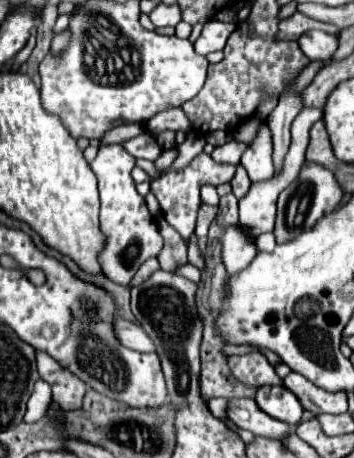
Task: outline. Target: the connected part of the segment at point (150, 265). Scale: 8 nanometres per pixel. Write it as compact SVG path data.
M150 258L150 260L146 260L140 268L138 268L138 272L134 274L134 278L132 278L132 282L130 282L130 288L134 288L134 284L142 284L148 276L152 276L152 272L156 272L160 268L160 264L158 264L158 260L156 258Z

